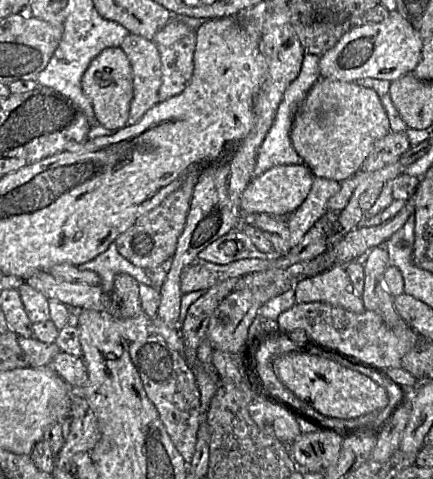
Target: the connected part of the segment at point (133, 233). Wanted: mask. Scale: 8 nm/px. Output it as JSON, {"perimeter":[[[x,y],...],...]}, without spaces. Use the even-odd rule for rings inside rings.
{"perimeter":[[[200,174],[189,175],[182,185],[169,194],[156,208],[136,220],[134,225],[120,234],[114,241],[118,252],[132,264],[148,268],[161,266],[175,253],[178,238],[186,223],[187,214],[195,185]]]}

